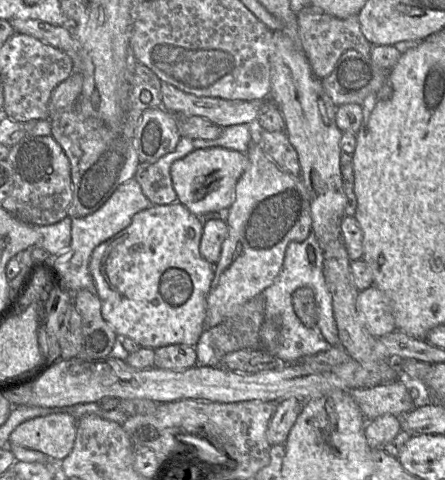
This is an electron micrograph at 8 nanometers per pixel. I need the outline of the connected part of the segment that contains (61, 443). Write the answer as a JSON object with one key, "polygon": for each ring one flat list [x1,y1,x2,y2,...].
{"polygon":[[66,412,38,416,19,424,8,444,38,450,62,461,73,449,77,424,78,420]]}

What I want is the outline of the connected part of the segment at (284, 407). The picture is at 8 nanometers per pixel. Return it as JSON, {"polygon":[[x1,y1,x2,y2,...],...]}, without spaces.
{"polygon":[[294,397,278,402,266,432,266,438,270,446,284,445,301,412,302,405,303,403]]}

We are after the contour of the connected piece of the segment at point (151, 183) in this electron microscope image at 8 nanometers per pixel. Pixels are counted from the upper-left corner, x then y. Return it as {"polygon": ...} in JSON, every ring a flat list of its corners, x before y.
{"polygon":[[181,136,172,152,155,162,139,163,134,179,153,205,167,205,177,201,177,195,172,186,170,167,175,160,194,150,193,140]]}

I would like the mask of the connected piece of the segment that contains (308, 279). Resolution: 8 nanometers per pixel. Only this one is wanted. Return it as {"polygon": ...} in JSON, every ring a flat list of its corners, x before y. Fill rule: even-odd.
{"polygon":[[310,233,302,242,291,242,288,245,283,266,279,274,274,279,273,283,262,292,262,296,265,302,265,320,272,321,279,328,278,346,275,350,268,353,273,354,286,362,295,362,302,357,324,352,330,349,331,346,339,345,339,335,333,314,332,298,323,274,323,251,314,233],[305,286,310,287,315,295,317,306,317,324,315,328,306,327,296,316,292,305,292,294,294,291]]}

